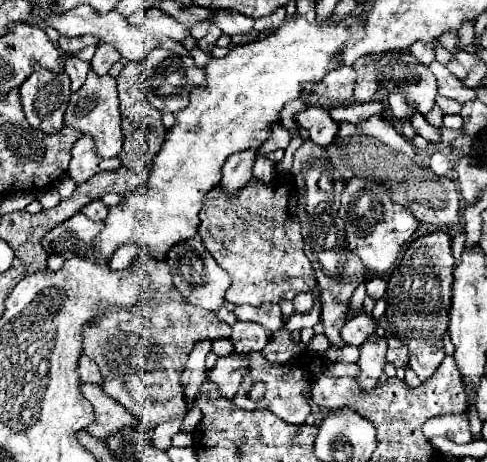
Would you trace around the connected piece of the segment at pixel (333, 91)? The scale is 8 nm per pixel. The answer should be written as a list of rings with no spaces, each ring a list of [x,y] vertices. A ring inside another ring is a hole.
[[[332,71],[324,75],[324,81],[314,85],[314,93],[320,97],[328,97],[332,101],[344,101],[352,97],[356,83],[356,71]]]

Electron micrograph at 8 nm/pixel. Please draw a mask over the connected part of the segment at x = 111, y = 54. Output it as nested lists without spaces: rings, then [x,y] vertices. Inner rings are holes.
[[[100,43],[98,49],[96,49],[96,55],[92,59],[92,69],[98,73],[98,75],[106,75],[110,71],[110,67],[120,59],[120,53],[114,45],[104,45]]]

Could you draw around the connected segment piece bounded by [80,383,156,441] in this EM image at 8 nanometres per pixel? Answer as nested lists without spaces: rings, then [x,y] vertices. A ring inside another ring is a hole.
[[[84,383],[80,389],[84,397],[92,403],[94,413],[96,413],[96,423],[88,427],[90,435],[104,441],[108,435],[116,435],[118,431],[128,429],[128,427],[138,427],[144,431],[152,431],[156,427],[156,425],[144,425],[144,421],[138,421],[136,417],[132,417],[118,401],[108,397],[102,387]]]

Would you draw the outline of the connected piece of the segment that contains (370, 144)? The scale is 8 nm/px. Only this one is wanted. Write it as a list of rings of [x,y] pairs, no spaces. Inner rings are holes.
[[[370,117],[364,123],[352,125],[352,123],[340,123],[340,133],[334,145],[328,147],[328,157],[334,161],[334,167],[340,171],[342,179],[348,181],[350,177],[376,177],[376,179],[388,179],[392,173],[392,199],[400,205],[406,205],[412,209],[414,217],[418,221],[436,225],[438,229],[452,229],[460,223],[460,199],[458,199],[458,191],[456,191],[456,183],[448,177],[436,177],[430,167],[426,165],[426,155],[424,161],[420,161],[420,151],[408,143],[396,129],[392,123],[384,121],[382,117]]]

